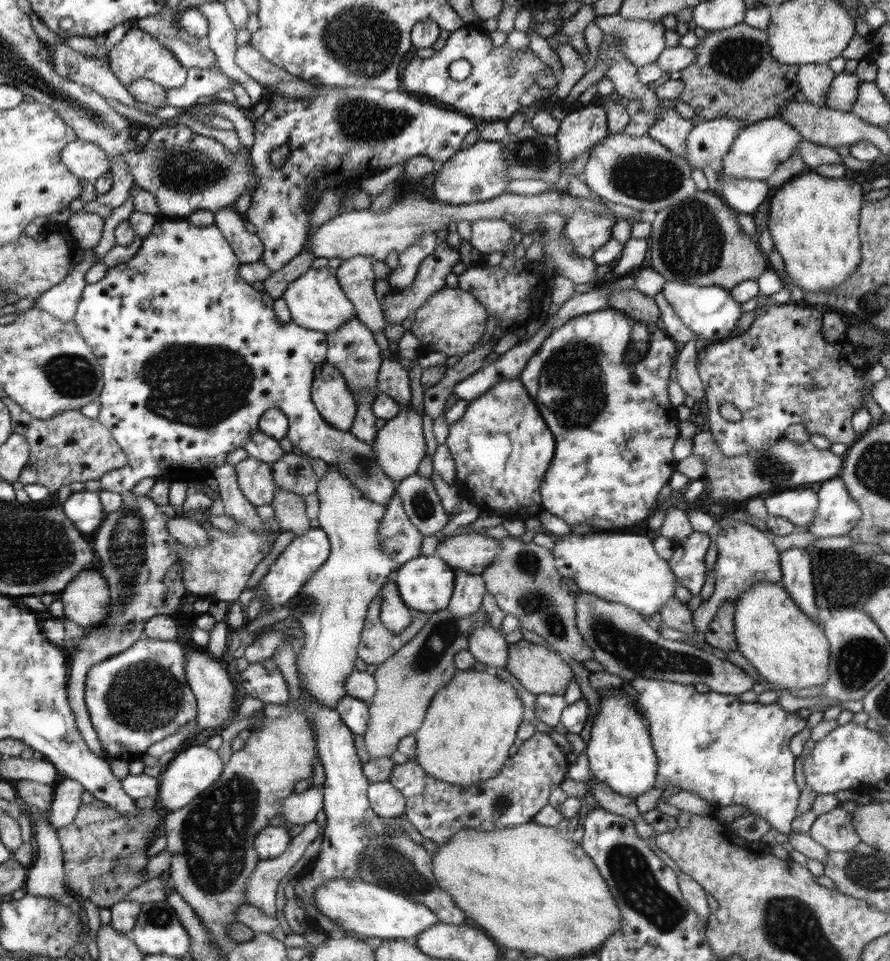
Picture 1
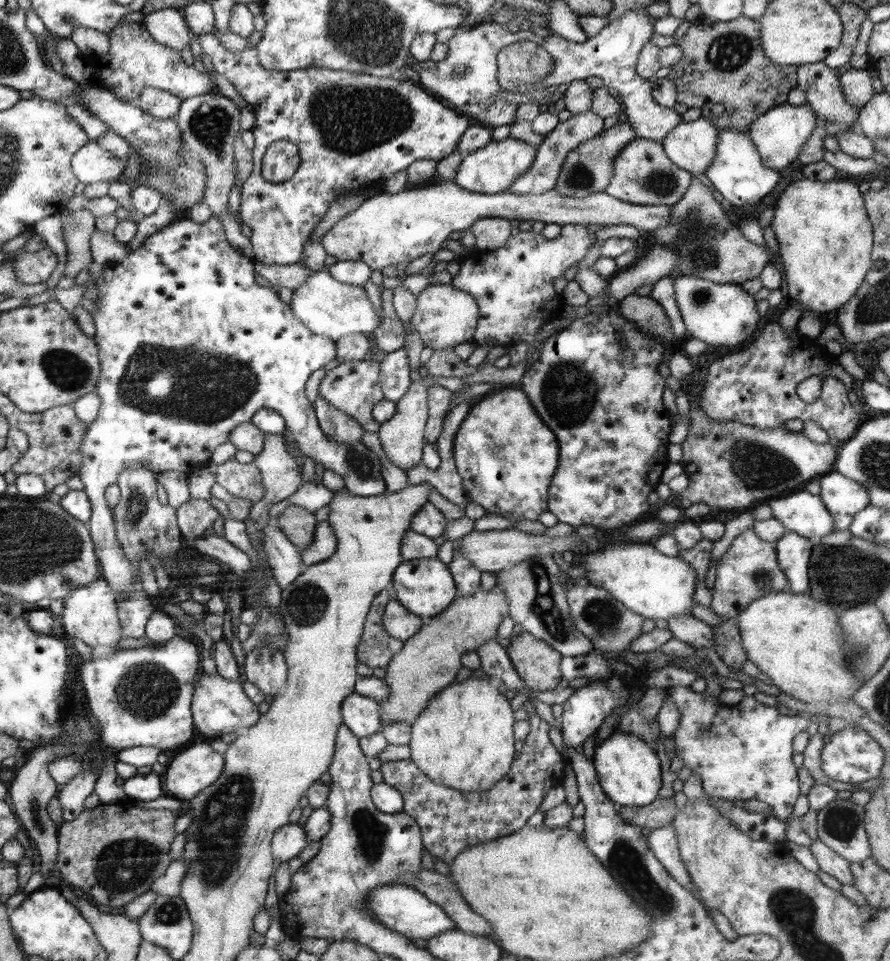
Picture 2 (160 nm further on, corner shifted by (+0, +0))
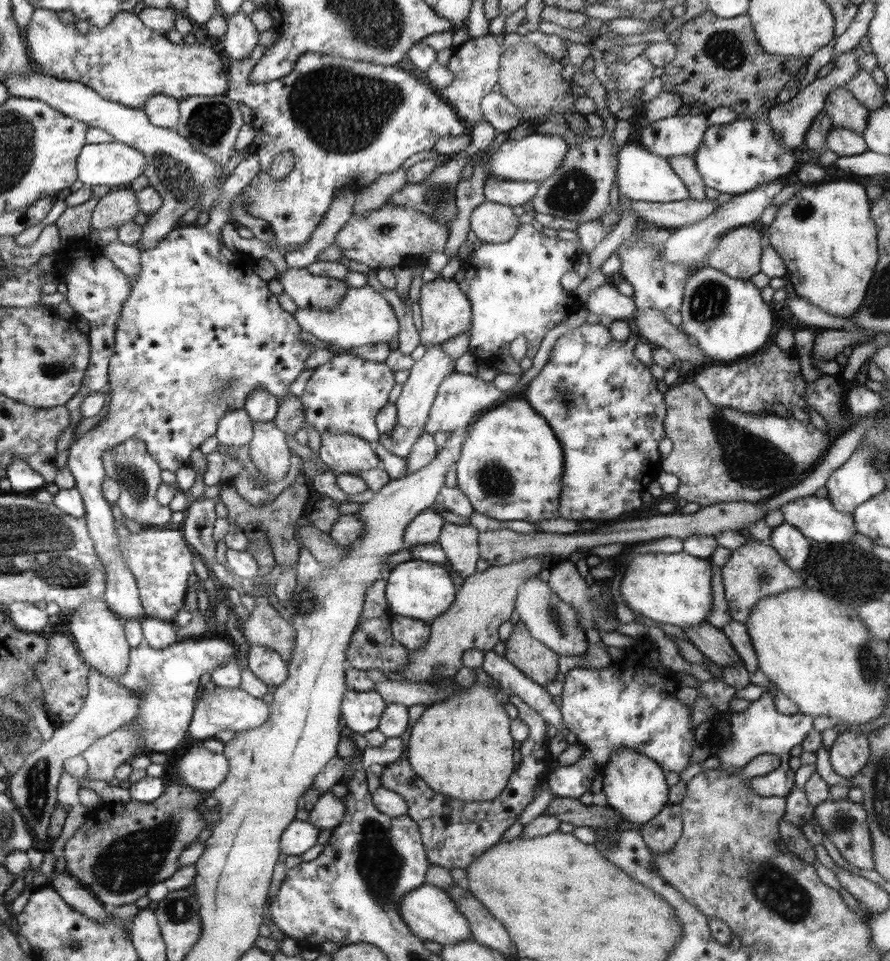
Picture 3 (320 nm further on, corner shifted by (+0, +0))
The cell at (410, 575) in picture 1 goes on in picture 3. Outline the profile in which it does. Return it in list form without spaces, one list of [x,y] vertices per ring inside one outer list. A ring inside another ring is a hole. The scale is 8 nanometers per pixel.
[[[412,559],[397,564],[386,578],[388,583],[385,586],[385,599],[391,612],[416,620],[428,621],[444,614],[452,606],[457,595],[450,573],[443,565],[436,563]]]

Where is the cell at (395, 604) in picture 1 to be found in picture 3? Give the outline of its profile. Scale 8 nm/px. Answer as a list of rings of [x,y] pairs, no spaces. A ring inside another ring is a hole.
[[[392,613],[392,633],[412,652],[427,644],[431,630],[427,621]]]

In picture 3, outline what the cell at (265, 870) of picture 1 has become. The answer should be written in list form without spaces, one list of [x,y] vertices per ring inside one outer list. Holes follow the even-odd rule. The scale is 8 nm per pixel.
[[[326,793],[314,800],[314,808],[309,811],[309,821],[320,830],[331,830],[346,819],[346,804],[342,798]]]

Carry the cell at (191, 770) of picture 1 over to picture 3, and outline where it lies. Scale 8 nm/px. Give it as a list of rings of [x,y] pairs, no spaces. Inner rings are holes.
[[[196,746],[176,761],[176,778],[196,792],[208,795],[225,782],[230,768],[229,757]]]

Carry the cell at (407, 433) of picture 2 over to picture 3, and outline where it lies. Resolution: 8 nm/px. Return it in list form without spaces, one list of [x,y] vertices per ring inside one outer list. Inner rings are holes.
[[[430,345],[426,347],[425,354],[416,361],[409,370],[410,375],[403,385],[400,396],[396,399],[397,425],[389,434],[381,434],[378,442],[382,443],[392,454],[406,457],[412,452],[414,443],[423,433],[424,425],[428,420],[428,415],[439,391],[440,383],[455,371],[455,363],[445,353],[441,345]]]

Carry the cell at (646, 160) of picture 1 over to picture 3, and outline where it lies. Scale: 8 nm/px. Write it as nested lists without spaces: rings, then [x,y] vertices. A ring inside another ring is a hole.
[[[626,143],[619,148],[617,154],[617,185],[620,195],[642,203],[670,203],[689,199],[688,188],[672,170],[667,158],[656,156],[647,148],[636,143]]]

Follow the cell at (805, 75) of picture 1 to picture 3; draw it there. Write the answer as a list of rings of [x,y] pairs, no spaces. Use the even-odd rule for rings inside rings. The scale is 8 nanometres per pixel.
[[[835,86],[826,97],[823,109],[829,114],[834,127],[860,134],[866,130],[869,110],[858,102],[848,87]]]

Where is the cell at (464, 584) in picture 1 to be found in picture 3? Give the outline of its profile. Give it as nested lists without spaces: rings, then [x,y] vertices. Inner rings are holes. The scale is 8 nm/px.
[[[445,522],[437,543],[445,550],[453,570],[459,572],[462,578],[469,577],[477,570],[477,562],[481,557],[478,546],[479,531],[472,525],[460,526]]]

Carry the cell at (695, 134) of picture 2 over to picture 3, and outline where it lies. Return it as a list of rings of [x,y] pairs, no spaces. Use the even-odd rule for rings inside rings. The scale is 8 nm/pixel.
[[[704,113],[698,115],[674,115],[649,123],[640,136],[640,145],[656,156],[695,155],[709,127]]]

